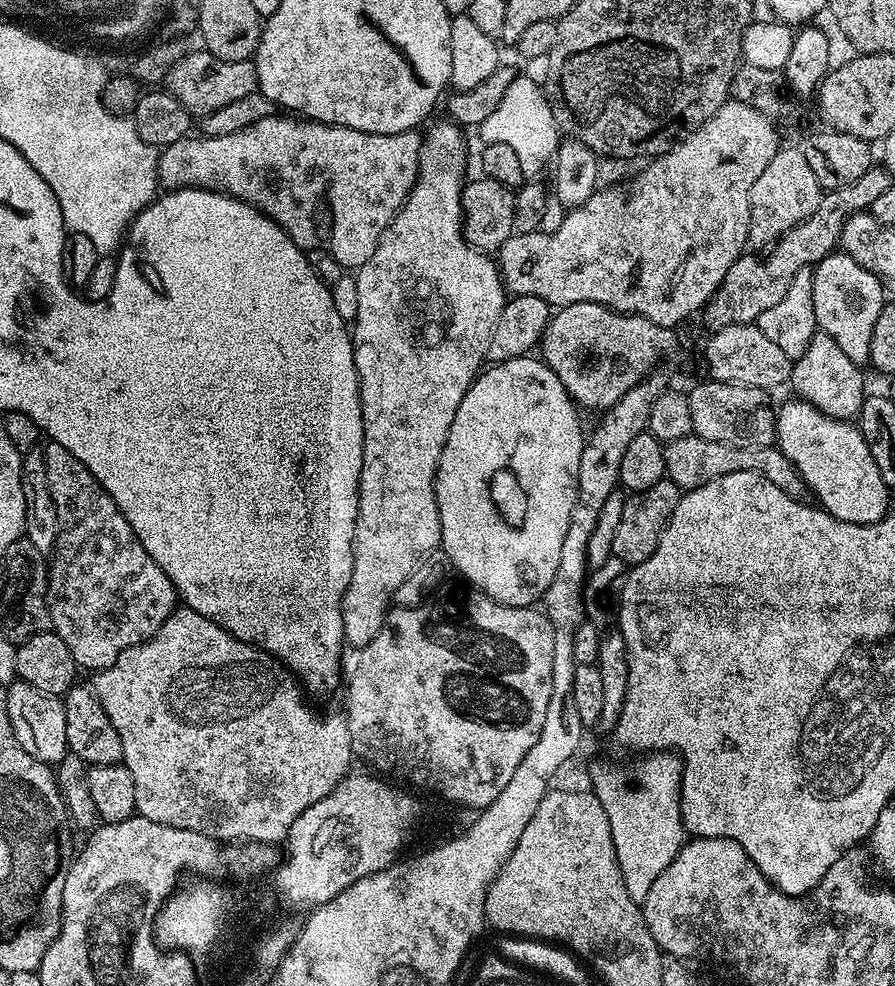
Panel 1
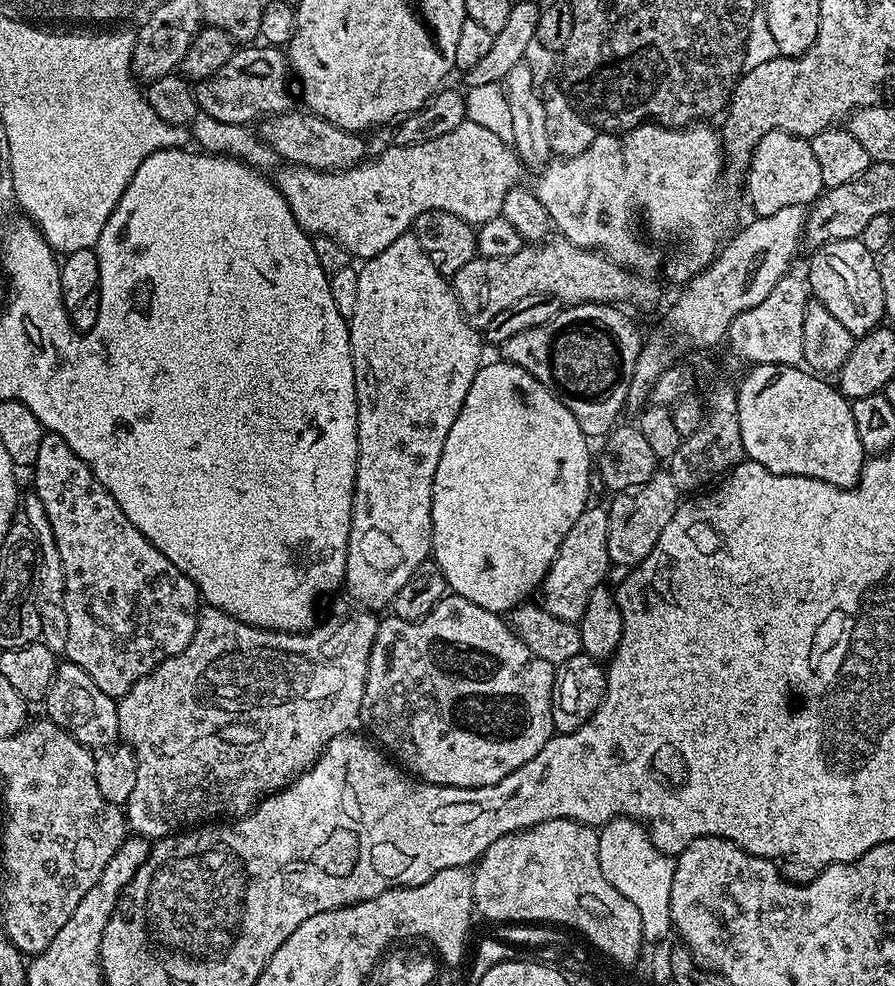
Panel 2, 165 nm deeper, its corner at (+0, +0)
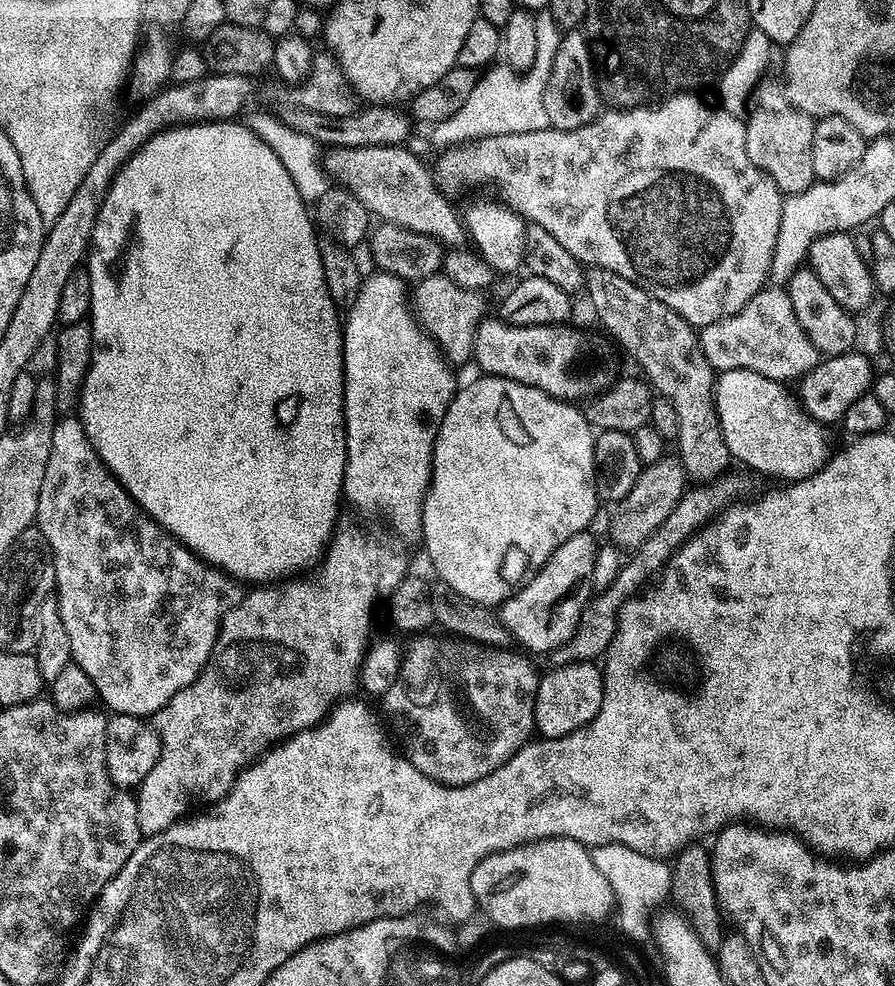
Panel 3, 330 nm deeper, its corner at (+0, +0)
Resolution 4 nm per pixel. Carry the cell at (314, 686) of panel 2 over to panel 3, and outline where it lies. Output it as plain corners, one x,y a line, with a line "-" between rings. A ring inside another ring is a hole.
341,523
328,542
324,559
311,569
310,574
300,574
295,578
285,579
275,586
253,587
249,596
248,593
243,595
239,603
224,615
224,620
220,623
220,633
214,642
214,650
206,666
200,672
200,677
190,682
186,690
178,690
178,694
174,694
174,698
170,698
170,702
166,702
166,706
162,706
162,710
158,710
155,714
154,727
160,739
160,757
158,762
154,762
154,770
146,774
146,778
135,793
141,837
157,836
160,832
165,832
172,824
185,819
193,810
215,804
232,789
236,775
243,768
248,767
253,760
260,759
269,748
279,744
280,741
287,740
290,736
297,736
302,730
319,724
336,707
341,698
351,697
355,693
352,691
357,691
358,670
362,666
364,655
368,652
369,643
374,636
372,615
375,614
379,604
381,607
387,601
389,594
398,586
398,582
402,582
402,578
410,572
408,552
404,549
407,547
395,535
385,532
367,532
366,529
359,528
356,524

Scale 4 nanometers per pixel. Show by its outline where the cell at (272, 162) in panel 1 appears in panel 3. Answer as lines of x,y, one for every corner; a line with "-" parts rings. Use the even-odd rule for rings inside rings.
696,94
672,95
676,96
661,104
601,111
598,119
578,130
563,132
549,126
533,132
491,136
472,140
468,144
458,144
455,148
439,153
440,161
434,164
436,182
440,185
440,191
445,194
464,192
479,184
493,184
500,191
498,196
503,203
523,216
528,224
542,226
542,230
549,232
565,250
570,250
570,254
574,254
574,258
578,258
581,264
622,274
626,282
634,282
634,286
646,290
654,298
658,298
658,302
666,302
666,306
670,306
674,314
678,314
693,328
705,328
710,326
710,322
718,322
721,318
738,314
738,310
742,310
742,306
750,303
754,294
758,294
769,283
785,197
778,190
774,178
770,178
754,162
750,162
750,154
746,154
745,121
741,117
730,114
719,106
711,108
706,101
699,100
696,97
699,95

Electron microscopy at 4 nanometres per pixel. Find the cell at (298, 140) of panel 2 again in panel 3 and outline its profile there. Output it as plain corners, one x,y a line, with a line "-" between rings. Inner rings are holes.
366,146
365,148
328,148
322,163
329,177
337,185
352,192
369,210
373,217
381,216
383,223
397,224
417,234
428,235
443,246
460,246
465,243
466,229
458,208
451,204
449,197
440,191
440,185
431,167
421,157
415,156
406,146

